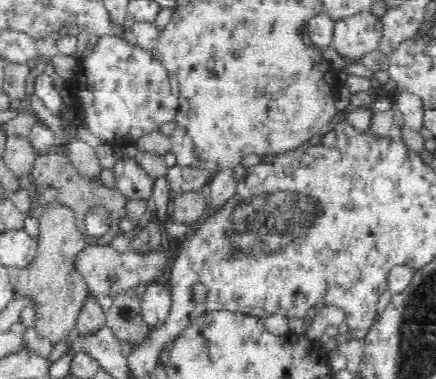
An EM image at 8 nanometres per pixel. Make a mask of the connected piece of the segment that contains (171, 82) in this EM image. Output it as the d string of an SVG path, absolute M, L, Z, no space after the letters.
M101 36L98 41L94 41L94 45L86 45L86 53L82 53L77 62L76 75L66 81L73 100L72 114L78 126L88 127L88 131L104 144L110 147L132 147L145 135L160 132L162 125L175 121L180 102L178 83L142 44L130 43L116 36Z

